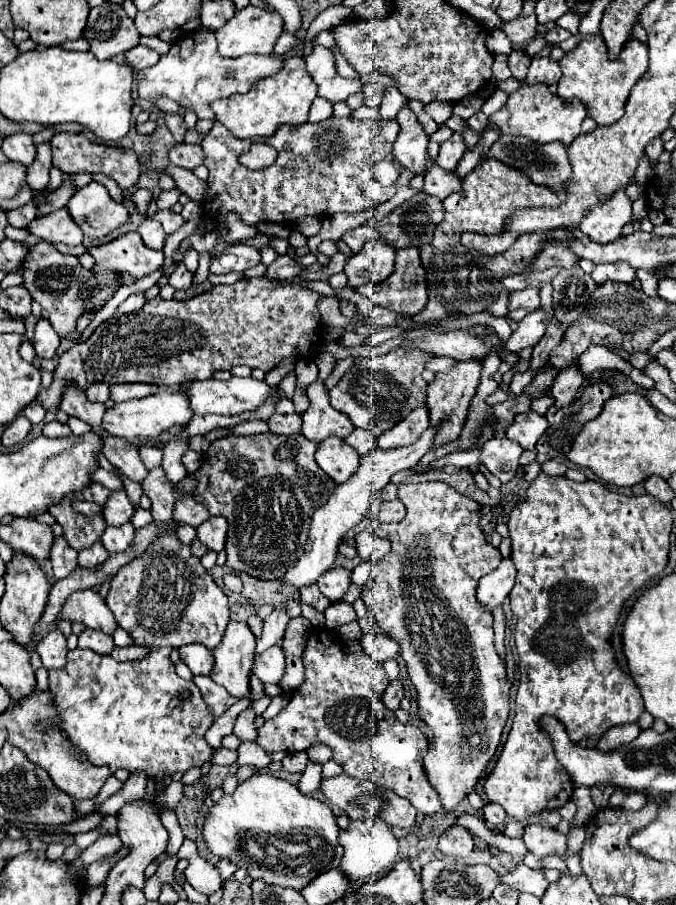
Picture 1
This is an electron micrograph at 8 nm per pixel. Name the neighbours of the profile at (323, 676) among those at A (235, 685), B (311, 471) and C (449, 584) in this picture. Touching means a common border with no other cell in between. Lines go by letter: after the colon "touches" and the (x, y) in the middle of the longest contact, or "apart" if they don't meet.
A: apart
B: apart
C: touches (428, 777)

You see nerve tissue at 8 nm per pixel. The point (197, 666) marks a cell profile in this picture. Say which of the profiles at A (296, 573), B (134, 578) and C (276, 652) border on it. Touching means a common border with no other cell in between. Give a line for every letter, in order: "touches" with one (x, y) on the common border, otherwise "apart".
A: apart
B: touches (195, 643)
C: apart

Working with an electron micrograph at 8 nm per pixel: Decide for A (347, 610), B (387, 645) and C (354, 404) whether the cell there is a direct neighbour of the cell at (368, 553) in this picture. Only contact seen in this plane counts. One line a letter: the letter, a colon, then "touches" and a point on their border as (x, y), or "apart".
A: apart
B: apart
C: apart

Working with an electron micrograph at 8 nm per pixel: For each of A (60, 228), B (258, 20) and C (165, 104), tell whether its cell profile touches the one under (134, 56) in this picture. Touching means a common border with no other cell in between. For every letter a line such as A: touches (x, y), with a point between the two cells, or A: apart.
A: apart
B: apart
C: apart

